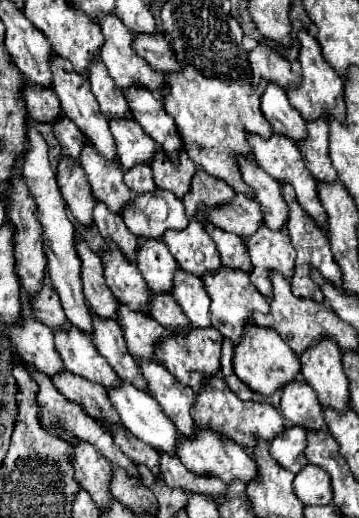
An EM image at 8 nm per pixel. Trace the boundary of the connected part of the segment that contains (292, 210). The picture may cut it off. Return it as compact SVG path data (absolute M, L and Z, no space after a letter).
M280 182L280 192L282 192L282 198L284 198L286 204L288 204L288 222L286 222L286 228L288 228L288 234L290 234L290 238L292 238L292 244L294 244L294 248L296 248L296 252L298 252L296 262L294 262L294 274L292 274L292 278L290 278L292 292L294 292L296 296L306 296L306 298L310 298L310 300L314 300L314 302L322 302L324 296L322 296L318 284L312 282L312 278L310 278L310 268L312 268L312 266L318 268L320 274L326 276L326 280L330 280L332 284L338 284L338 288L342 288L342 280L340 280L342 274L338 272L338 266L334 264L332 252L330 252L330 248L326 246L326 236L324 236L324 232L318 228L318 224L314 222L314 218L308 216L308 214L300 208L300 204L296 202L294 188L292 188L290 184L286 184L286 182Z

